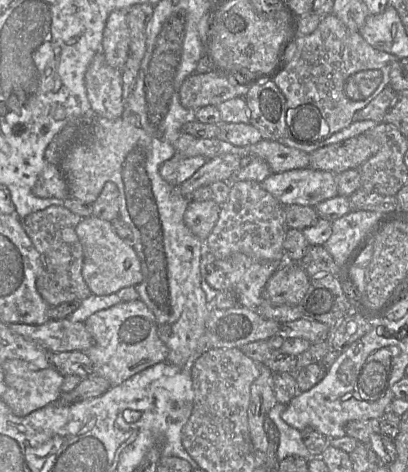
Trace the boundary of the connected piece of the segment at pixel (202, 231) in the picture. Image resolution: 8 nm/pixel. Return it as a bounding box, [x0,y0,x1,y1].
[184,200,221,242]

